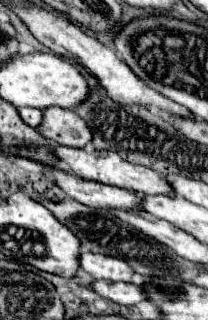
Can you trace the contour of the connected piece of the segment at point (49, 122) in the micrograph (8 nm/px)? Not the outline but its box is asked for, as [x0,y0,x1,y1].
[37,108,91,148]

